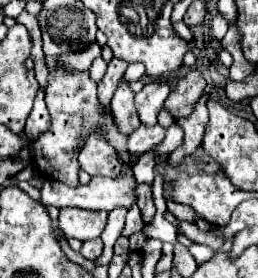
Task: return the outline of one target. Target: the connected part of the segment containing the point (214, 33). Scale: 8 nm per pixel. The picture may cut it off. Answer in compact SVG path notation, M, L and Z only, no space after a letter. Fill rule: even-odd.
M221 16L213 18L213 20L211 20L211 38L221 42L221 40L225 38L225 32L227 32L227 22L225 22Z

